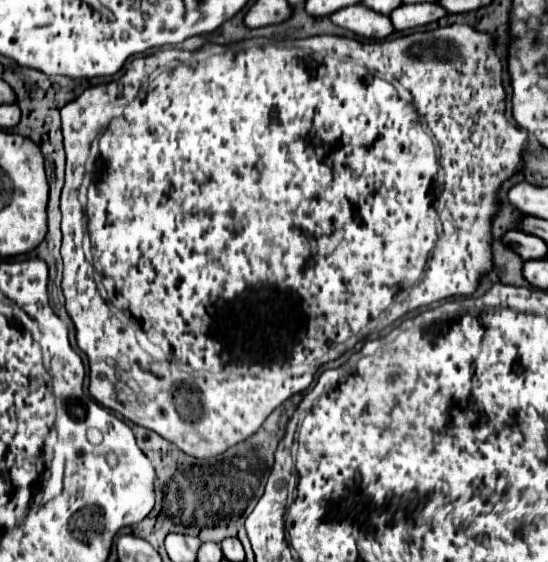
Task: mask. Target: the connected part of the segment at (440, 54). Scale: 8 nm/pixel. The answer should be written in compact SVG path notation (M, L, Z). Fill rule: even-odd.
M448 25L448 27L440 27L440 29L434 29L434 31L416 31L416 33L408 33L408 35L402 35L402 37L394 37L394 39L384 39L384 41L376 41L376 43L358 43L358 41L354 41L354 39L348 39L348 37L334 37L334 35L324 35L324 37L308 37L308 39L304 39L304 41L288 41L288 47L286 47L286 41L272 41L272 39L244 39L244 41L238 41L238 43L236 43L236 45L234 45L234 43L230 43L230 45L214 45L214 43L208 43L208 45L204 45L204 47L200 47L200 49L198 49L198 51L180 51L180 49L168 49L168 51L158 51L158 53L154 53L154 55L148 55L148 57L142 57L142 61L144 61L144 65L138 65L138 69L134 69L134 65L132 65L132 71L130 71L130 67L128 67L128 71L126 71L126 73L124 73L124 77L120 77L120 79L118 79L118 83L122 83L122 87L118 87L118 91L116 91L116 89L114 89L114 83L106 83L106 85L98 85L98 87L88 87L88 89L86 89L86 91L84 91L84 93L82 93L82 95L80 95L80 97L76 97L76 99L74 99L74 101L70 101L70 103L68 103L68 105L64 105L64 107L62 107L62 111L60 111L60 113L62 113L62 135L63 135L63 145L64 145L64 150L65 150L65 154L66 154L66 167L65 167L65 182L64 182L64 186L63 186L63 189L62 189L62 192L61 192L61 197L60 197L60 210L61 210L61 214L62 214L62 221L61 221L61 231L62 231L62 235L64 235L64 237L62 237L62 245L61 245L61 250L60 250L60 253L61 253L61 256L62 256L62 259L64 259L64 279L62 279L62 283L61 283L61 287L62 287L62 291L64 291L64 297L66 297L66 311L68 311L68 315L70 315L70 319L72 319L72 321L74 321L74 327L76 327L76 343L78 343L78 347L80 347L80 349L82 349L82 351L84 351L84 353L86 353L86 355L88 355L88 363L90 363L90 395L92 395L92 397L94 397L94 399L96 399L96 401L98 401L98 403L100 403L100 405L104 405L104 407L108 407L108 409L112 409L112 411L116 411L116 413L120 413L120 415L122 415L122 417L124 417L124 419L128 419L128 421L132 421L132 423L136 423L136 425L142 425L142 427L146 427L146 429L152 429L152 431L156 431L156 433L158 433L158 435L162 435L162 437L164 437L164 439L168 439L168 441L170 441L170 443L174 443L174 445L176 445L176 447L180 447L180 449L182 449L182 451L184 451L184 453L188 453L188 455L192 455L192 457L200 457L200 459L208 459L208 457L214 457L214 455L220 455L220 453L224 453L224 451L226 451L226 449L228 449L228 447L232 447L232 445L236 445L236 443L238 443L238 441L242 441L242 439L248 439L248 437L250 437L250 435L252 435L252 433L254 433L254 431L256 431L256 429L258 429L258 427L260 427L260 425L262 425L262 423L264 423L264 421L266 421L266 417L268 417L268 415L270 415L270 413L272 413L272 411L274 411L274 409L276 409L276 407L278 407L278 405L280 405L280 403L284 403L284 401L286 401L286 399L288 399L288 397L292 397L292 395L296 395L296 393L302 393L302 391L306 391L306 389L308 389L308 387L310 387L310 383L312 383L312 379L314 379L314 373L316 373L316 371L318 371L318 367L320 367L320 365L324 365L324 363L328 363L328 361L332 361L332 359L338 359L338 355L342 355L342 351L346 351L346 349L350 349L350 347L352 347L352 345L354 345L354 343L358 343L358 339L356 339L356 341L348 341L348 339L352 339L352 337L354 337L354 335L358 335L358 333L360 333L360 329L364 329L364 327L366 327L366 325L368 325L368 321L372 321L372 319L378 319L378 317L380 317L380 315L382 315L382 313L384 313L384 311L386 311L386 315L384 315L384 319L382 319L382 323L376 323L376 329L378 329L378 331L380 331L380 329L384 329L384 327L386 327L386 325L390 325L390 323L392 323L392 321L394 321L394 319L398 319L398 317L402 317L402 315L406 315L406 313L410 313L410 311L414 311L414 309L418 309L418 307L422 307L422 305L424 305L424 307L426 307L426 305L432 305L432 303L436 303L436 301L442 301L442 299L448 299L448 297L468 297L468 295L472 295L472 293L474 293L474 291L476 291L476 287L478 287L478 281L480 281L480 277L482 277L482 275L484 275L484 273L488 273L488 271L490 271L490 267L492 267L492 257L490 257L490 219L492 219L492 217L494 217L494 213L496 213L496 189L498 189L498 185L500 185L500 183L502 183L502 181L504 181L504 179L508 179L508 177L512 177L512 175L514 175L514 173L516 173L516 171L518 171L518 169L520 169L520 167L522 167L522 153L524 153L524 149L526 149L526 131L524 131L524 129L516 129L516 127L514 127L514 125L510 125L510 123L508 123L508 121L506 121L506 115L504 115L504 111L506 111L506 107L504 107L504 87L502 87L502 83L500 83L500 71L502 71L502 65L500 65L500 61L498 61L498 55L496 55L496 51L494 51L494 41L492 41L492 37L490 37L490 35L486 35L486 33L478 33L478 31L474 31L474 29L472 29L472 27L468 27L468 25ZM118 97L128 97L128 101L126 101L126 107L124 107L124 109L122 109L122 115L120 115L120 117L114 117L114 109L116 109L116 107L118 107ZM106 123L110 123L110 125L108 125L108 129L106 129L106 131L104 131L104 133L102 133L102 135L100 135L100 129L102 129L102 127L106 127ZM428 133L430 133L430 135L432 135L432 137L436 137L436 141L438 141L438 145L440 145L440 159L436 159L436 153L434 153L434 143L432 143L432 137L428 137ZM99 135L100 135L100 139L98 139L98 141L100 141L100 151L102 151L102 179L98 179L98 187L94 187L94 191L88 191L88 203L86 203L86 213L84 213L84 207L82 207L82 205L80 205L80 201L78 201L78 189L80 189L80 185L82 185L82 177L84 177L84 165L86 165L86 159L88 159L88 157L89 157L89 152L90 152L90 146L91 146L91 143L92 143L92 142L93 142L93 140L94 140L94 139L96 139L96 138L97 138L97 137L98 137L98 136L99 136ZM438 163L440 163L440 167L442 167L442 169L444 169L444 175L446 175L446 181L444 181L444 189L442 189L442 186L441 186L441 187L440 187L440 189L436 189L436 188L434 188L434 195L432 195L432 187L434 187L434 177L436 177L436 171L438 171ZM441 190L442 190L442 197L444 197L444 199L446 199L446 200L444 200L444 202L445 202L445 207L444 207L444 208L443 208L443 209L442 209L442 211L441 211L441 212L439 212L439 213L438 213L438 212L437 212L437 210L436 210L436 208L435 208L435 202L436 202L436 200L437 200L437 198L439 198L439 197L440 197L440 198L442 198L442 197L441 197L441 194L440 194L440 192L441 192ZM398 233L400 233L400 235L404 235L404 237L402 237L402 239L400 239L400 241L402 241L402 243L398 243L398 237L396 237L396 235L398 235ZM402 287L412 287L412 291L410 291L410 293L408 293L408 297L406 297L406 299L404 299L404 301L402 301L402 303L398 303L398 305L392 305L392 301L394 301L394 295L396 295L396 293L398 293L398 291L400 291L400 289L402 289ZM240 347L248 347L248 353L250 353L250 355L246 355L246 353L240 353Z

